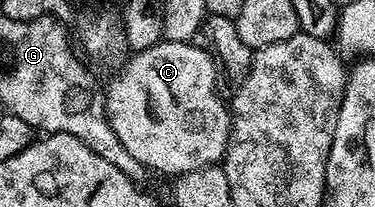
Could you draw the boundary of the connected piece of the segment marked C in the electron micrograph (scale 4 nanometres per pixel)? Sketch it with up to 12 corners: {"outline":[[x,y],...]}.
{"outline":[[205,46],[133,52],[104,91],[120,145],[179,177],[225,159]]}

